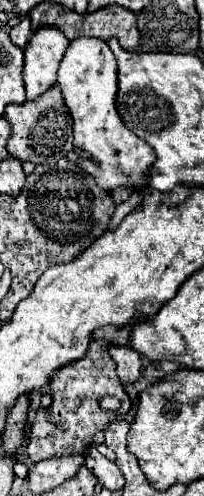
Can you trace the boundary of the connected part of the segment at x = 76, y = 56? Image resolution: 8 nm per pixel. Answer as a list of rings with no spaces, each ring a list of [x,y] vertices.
[[[97,38],[73,40],[61,60],[57,84],[73,118],[73,144],[93,154],[99,164],[81,158],[74,151],[67,154],[69,161],[91,174],[103,192],[111,194],[119,186],[131,188],[133,192],[149,190],[149,168],[155,162],[155,150],[135,136],[115,110],[117,60],[107,42]]]

